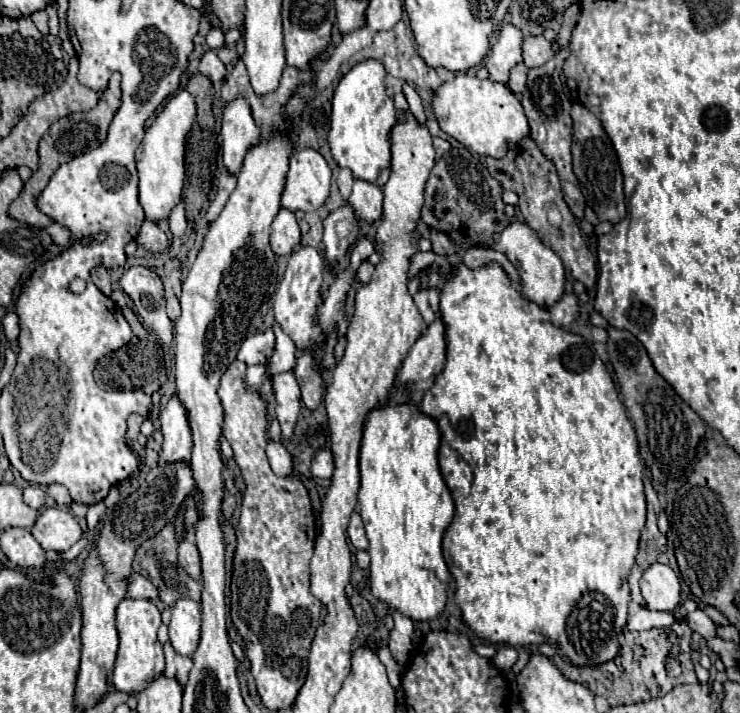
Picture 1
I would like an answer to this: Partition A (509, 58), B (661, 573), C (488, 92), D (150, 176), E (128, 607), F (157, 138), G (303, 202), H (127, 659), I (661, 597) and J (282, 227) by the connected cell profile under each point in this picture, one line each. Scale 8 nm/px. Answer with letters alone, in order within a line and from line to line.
A
B I
C
D F
E H
G
J

